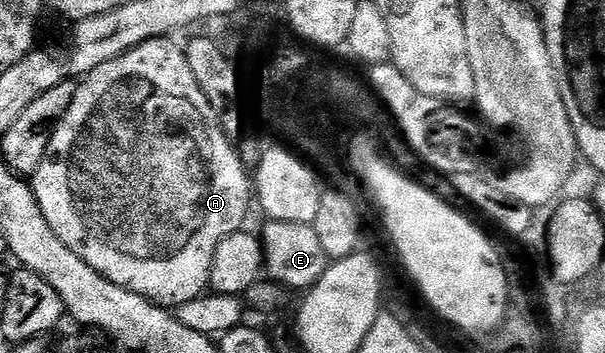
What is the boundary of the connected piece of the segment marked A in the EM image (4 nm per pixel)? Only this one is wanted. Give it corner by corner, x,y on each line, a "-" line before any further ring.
156,38
139,44
131,52
119,56
115,60
107,60
107,64
95,68
95,72
84,75
80,79
75,100
71,108
63,116
63,120
53,130
51,144
47,144
47,156
43,156
43,164
31,176
31,185
35,192
35,200
39,200
39,208
43,208
43,216
47,224
51,224
51,232
79,256
95,272
107,276
115,284
127,288
131,292
139,292
139,296
150,298
159,306
176,308
206,293
211,276
211,260
215,256
215,248
227,236
246,225
245,217
249,214
249,198
251,202
251,174
245,171
241,158
237,155
234,143
223,132
217,119
217,113
211,108
207,96
199,88
195,76
191,76
191,68
185,59
185,51
176,46
169,38

